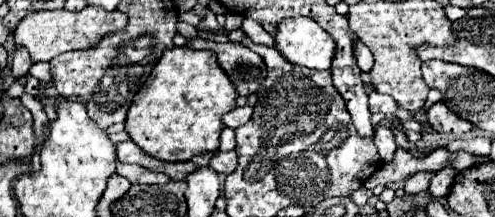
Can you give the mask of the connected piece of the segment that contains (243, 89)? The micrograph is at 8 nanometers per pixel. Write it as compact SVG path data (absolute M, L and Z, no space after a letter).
M193 37L193 39L187 39L187 47L213 51L221 69L227 73L227 77L235 85L237 93L243 97L255 93L261 87L263 79L267 77L267 69L265 69L263 59L243 45L237 45L231 41L217 45L213 41Z

